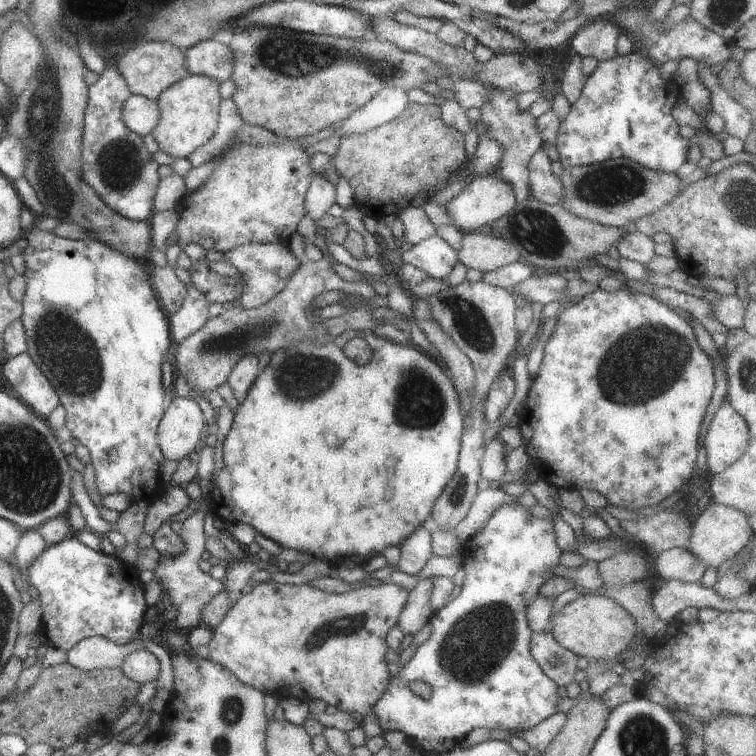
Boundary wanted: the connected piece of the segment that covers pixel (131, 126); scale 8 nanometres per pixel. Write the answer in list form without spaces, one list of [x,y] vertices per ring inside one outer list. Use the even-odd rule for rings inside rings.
[[[131,94],[122,104],[120,117],[131,132],[143,137],[157,124],[159,113],[154,100]]]

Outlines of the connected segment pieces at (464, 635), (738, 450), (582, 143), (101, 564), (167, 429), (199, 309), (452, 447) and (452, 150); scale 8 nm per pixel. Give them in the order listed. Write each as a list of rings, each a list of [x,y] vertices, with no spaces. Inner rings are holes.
[[[503,503],[501,506],[498,506],[485,521],[485,524],[461,545],[459,552],[464,578],[462,580],[462,585],[460,586],[459,594],[457,594],[450,602],[445,602],[445,606],[437,610],[437,612],[428,619],[427,623],[431,626],[429,638],[423,641],[419,646],[416,646],[416,650],[411,658],[409,658],[401,668],[392,668],[392,674],[390,674],[391,676],[388,678],[385,690],[381,693],[381,696],[375,701],[375,704],[373,704],[368,712],[369,715],[375,716],[377,724],[379,724],[379,728],[381,728],[382,732],[402,732],[403,735],[413,738],[413,740],[419,744],[419,748],[421,748],[423,754],[436,754],[440,752],[443,747],[458,743],[461,738],[463,738],[469,730],[473,730],[473,728],[488,728],[489,730],[491,728],[500,728],[501,730],[508,731],[526,731],[557,711],[557,703],[560,698],[557,694],[558,686],[543,674],[543,671],[539,668],[539,665],[535,662],[535,659],[529,652],[528,644],[530,643],[532,632],[528,628],[526,606],[529,604],[532,597],[539,594],[539,589],[545,584],[545,581],[553,576],[551,574],[551,568],[553,568],[555,564],[558,564],[558,558],[561,556],[562,552],[555,544],[552,521],[530,516],[527,513],[527,507],[520,504],[517,504],[516,506],[513,506],[513,504],[510,505],[511,504]],[[412,680],[422,680],[425,684],[431,686],[429,698],[423,700],[423,698],[419,698],[419,696],[416,696],[409,691],[407,684]]]
[[[725,400],[715,410],[705,436],[706,468],[716,473],[735,462],[748,447],[748,428],[745,421]]]
[[[634,49],[625,55],[613,55],[607,60],[598,61],[594,69],[584,77],[579,96],[569,104],[567,116],[558,125],[558,160],[563,167],[572,167],[623,157],[651,170],[675,173],[686,160],[688,142],[677,133],[678,124],[670,113],[677,94],[679,90],[675,86],[675,80],[661,78],[657,66]]]
[[[75,535],[46,546],[26,568],[26,581],[37,592],[41,613],[39,631],[45,642],[67,652],[80,640],[92,636],[106,638],[118,645],[131,641],[148,608],[138,573],[115,555],[83,545]]]
[[[192,396],[171,399],[159,419],[156,441],[163,458],[181,460],[202,444],[206,422]]]
[[[188,282],[181,306],[167,317],[172,347],[177,346],[183,337],[205,324],[205,321],[210,318],[207,314],[208,305],[203,294]]]
[[[369,329],[362,332],[344,330],[338,337],[325,344],[297,342],[269,354],[267,366],[259,372],[251,388],[246,392],[245,399],[234,413],[230,429],[222,440],[223,467],[217,474],[213,486],[217,486],[222,496],[222,506],[225,506],[233,522],[242,522],[251,526],[257,534],[273,540],[282,548],[293,548],[318,559],[327,558],[326,561],[331,566],[335,564],[335,558],[345,559],[349,556],[361,556],[367,561],[380,554],[387,546],[398,545],[417,527],[427,524],[433,503],[456,469],[462,433],[462,415],[457,394],[439,364],[429,354],[425,354],[411,343],[397,344],[378,337]],[[355,336],[361,336],[372,350],[368,364],[358,366],[347,359],[342,351],[343,344]]]
[[[408,102],[407,106],[389,122],[361,134],[351,133],[341,137],[337,152],[331,157],[337,173],[348,182],[353,206],[361,215],[377,219],[387,214],[398,214],[409,206],[411,198],[420,190],[427,191],[425,196],[428,198],[447,184],[448,179],[465,160],[463,135],[449,125],[443,124],[439,106]]]

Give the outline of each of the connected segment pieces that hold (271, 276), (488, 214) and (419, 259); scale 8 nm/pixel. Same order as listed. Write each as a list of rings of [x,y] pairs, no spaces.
[[[245,243],[225,251],[223,254],[224,258],[221,261],[233,265],[238,270],[242,291],[236,302],[246,309],[259,306],[275,296],[301,264],[289,251],[288,246],[281,243]]]
[[[485,173],[471,179],[459,194],[445,202],[447,214],[452,220],[452,224],[466,230],[466,233],[492,223],[494,220],[507,214],[516,203],[513,189],[508,182],[499,176],[492,176]]]
[[[433,234],[408,249],[404,248],[401,260],[421,269],[427,277],[444,279],[451,272],[457,257],[449,244]]]

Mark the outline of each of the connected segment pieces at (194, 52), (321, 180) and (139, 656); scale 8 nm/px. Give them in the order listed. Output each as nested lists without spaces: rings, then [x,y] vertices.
[[[220,37],[205,39],[187,47],[184,67],[189,75],[205,75],[221,82],[232,73],[232,52]]]
[[[317,172],[310,176],[308,187],[304,194],[305,214],[315,222],[321,218],[327,208],[333,204],[336,185],[327,181],[327,179]]]
[[[151,647],[137,649],[124,658],[119,668],[129,680],[144,685],[155,680],[158,675],[158,660]]]

